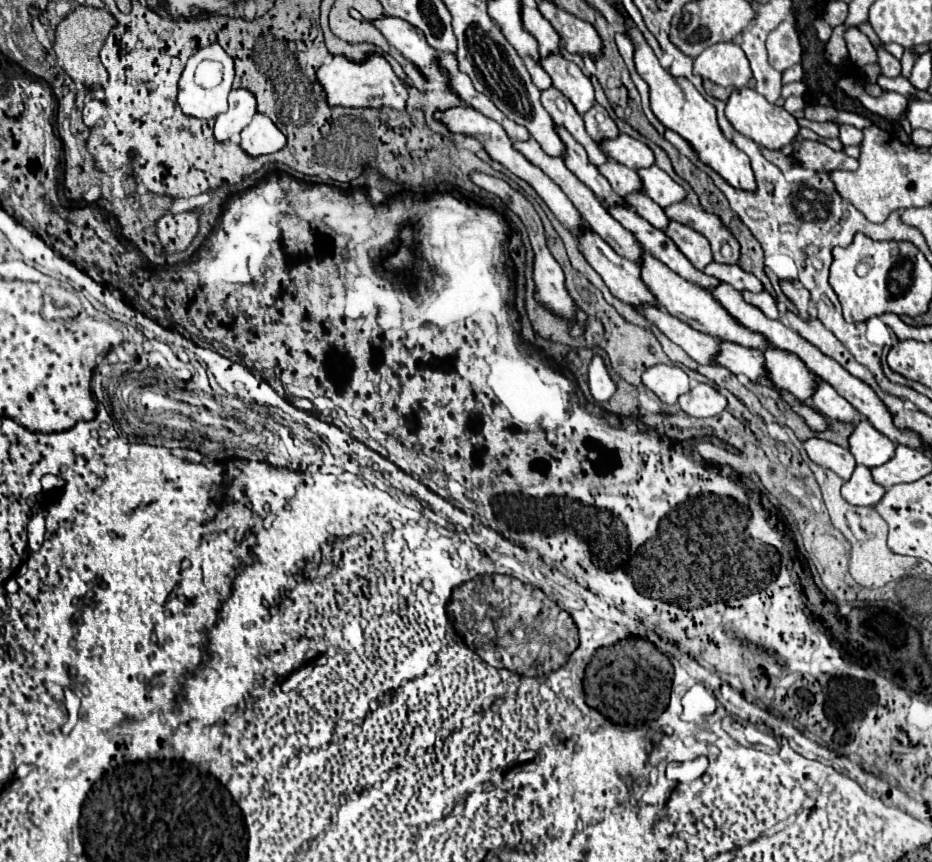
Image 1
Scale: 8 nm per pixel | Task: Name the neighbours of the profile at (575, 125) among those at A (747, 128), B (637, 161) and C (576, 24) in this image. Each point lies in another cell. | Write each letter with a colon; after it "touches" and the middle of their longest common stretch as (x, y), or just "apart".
A: apart
B: touches (601, 151)
C: apart

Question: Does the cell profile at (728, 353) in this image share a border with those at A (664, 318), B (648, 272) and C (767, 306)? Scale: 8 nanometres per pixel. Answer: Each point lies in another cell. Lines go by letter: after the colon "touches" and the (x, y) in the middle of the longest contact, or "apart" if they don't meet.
A: touches (715, 352)
B: touches (741, 344)
C: apart

